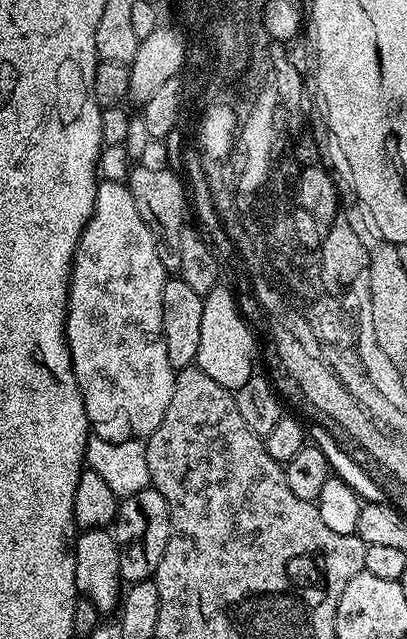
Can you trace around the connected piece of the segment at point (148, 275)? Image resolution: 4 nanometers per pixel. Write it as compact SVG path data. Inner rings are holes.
M100 180L96 186L96 205L88 225L82 230L76 253L72 259L72 275L68 278L68 317L64 333L68 336L68 349L72 355L72 369L78 382L78 390L82 394L82 402L86 406L86 418L91 431L95 435L106 438L110 442L126 442L139 440L152 435L162 422L162 414L166 414L166 406L170 406L170 398L174 398L174 382L177 369L170 366L170 358L166 358L166 338L162 330L162 290L166 273L162 261L158 259L158 250L146 222L142 222L142 214L138 214L138 206L134 206L134 198L130 194L127 183L119 184L109 180Z

